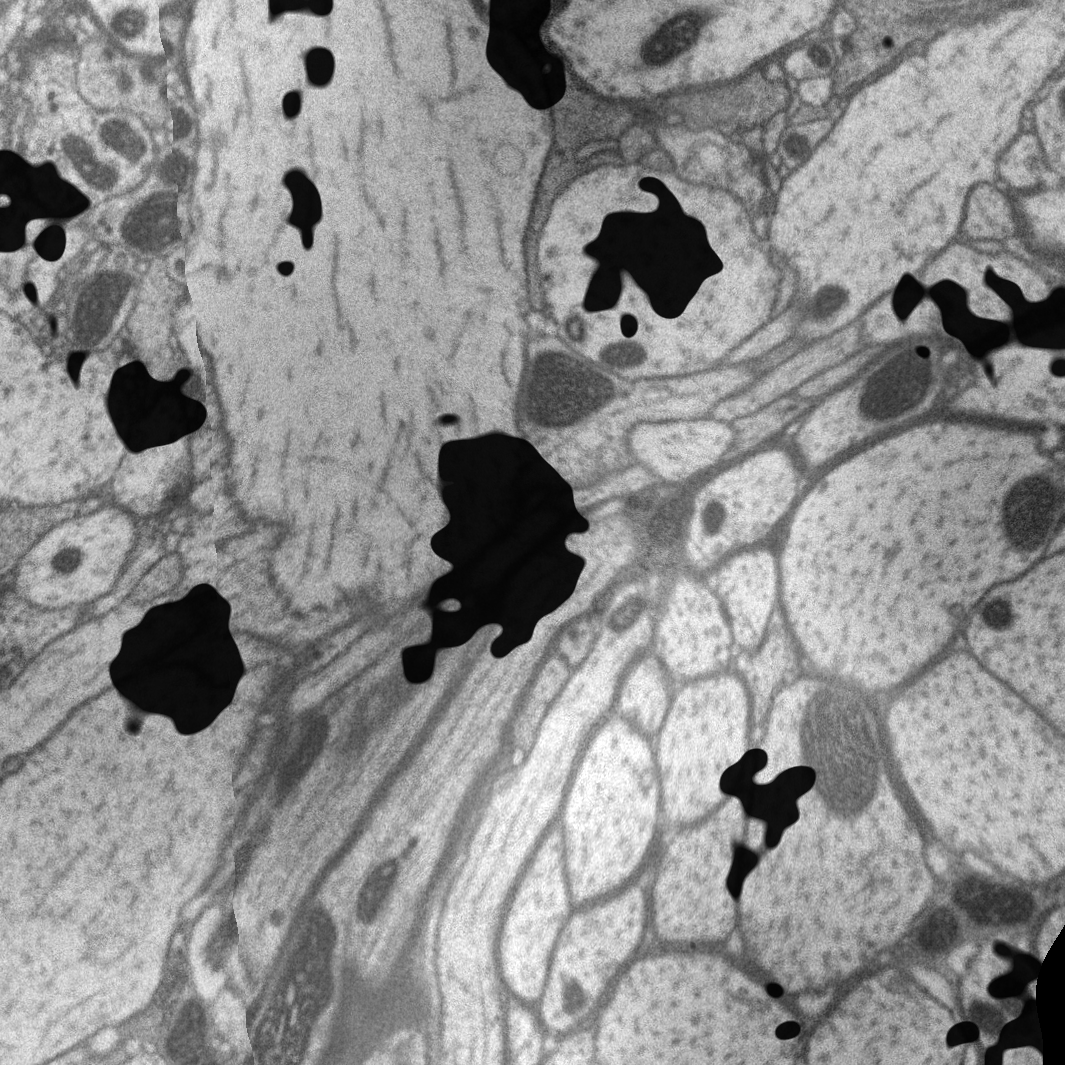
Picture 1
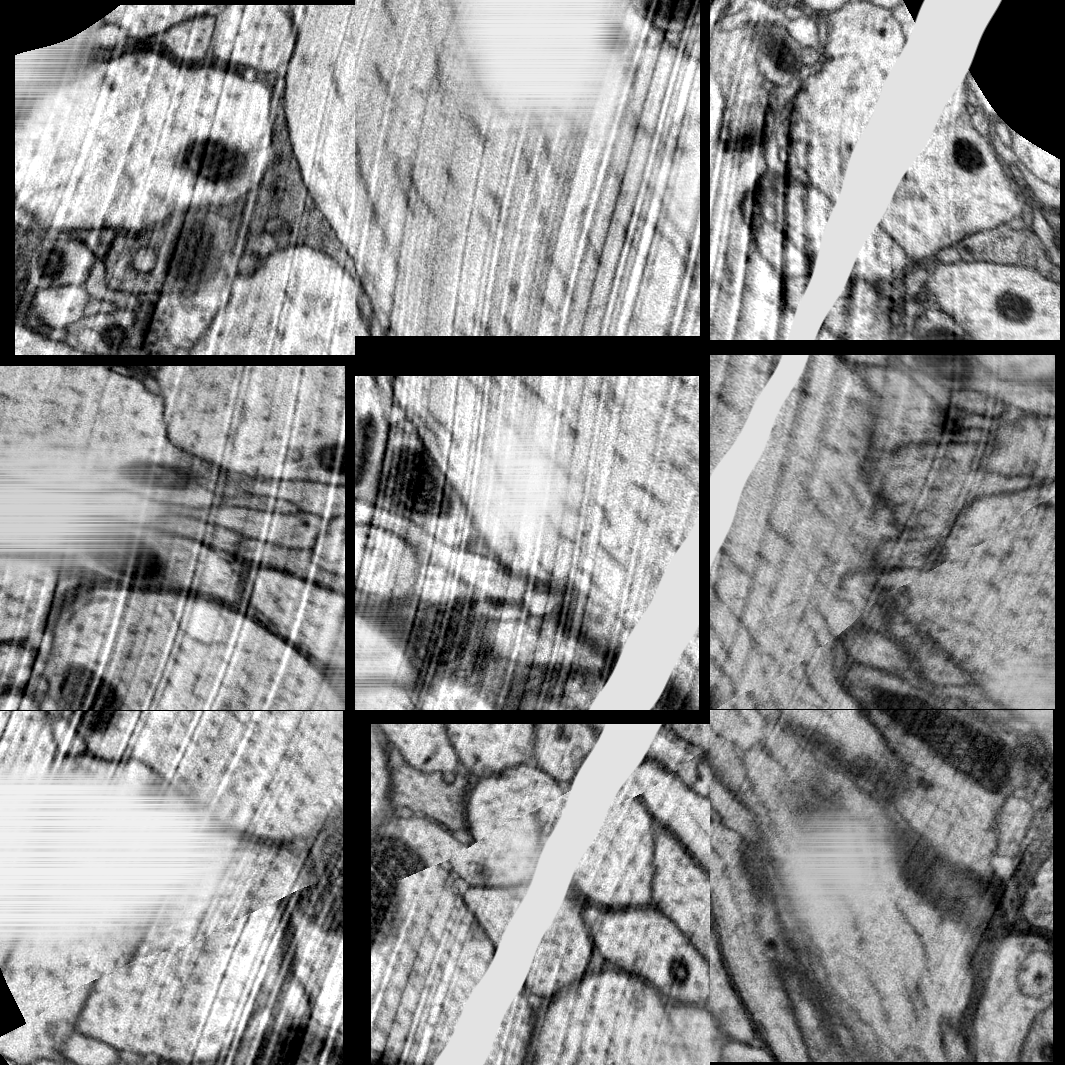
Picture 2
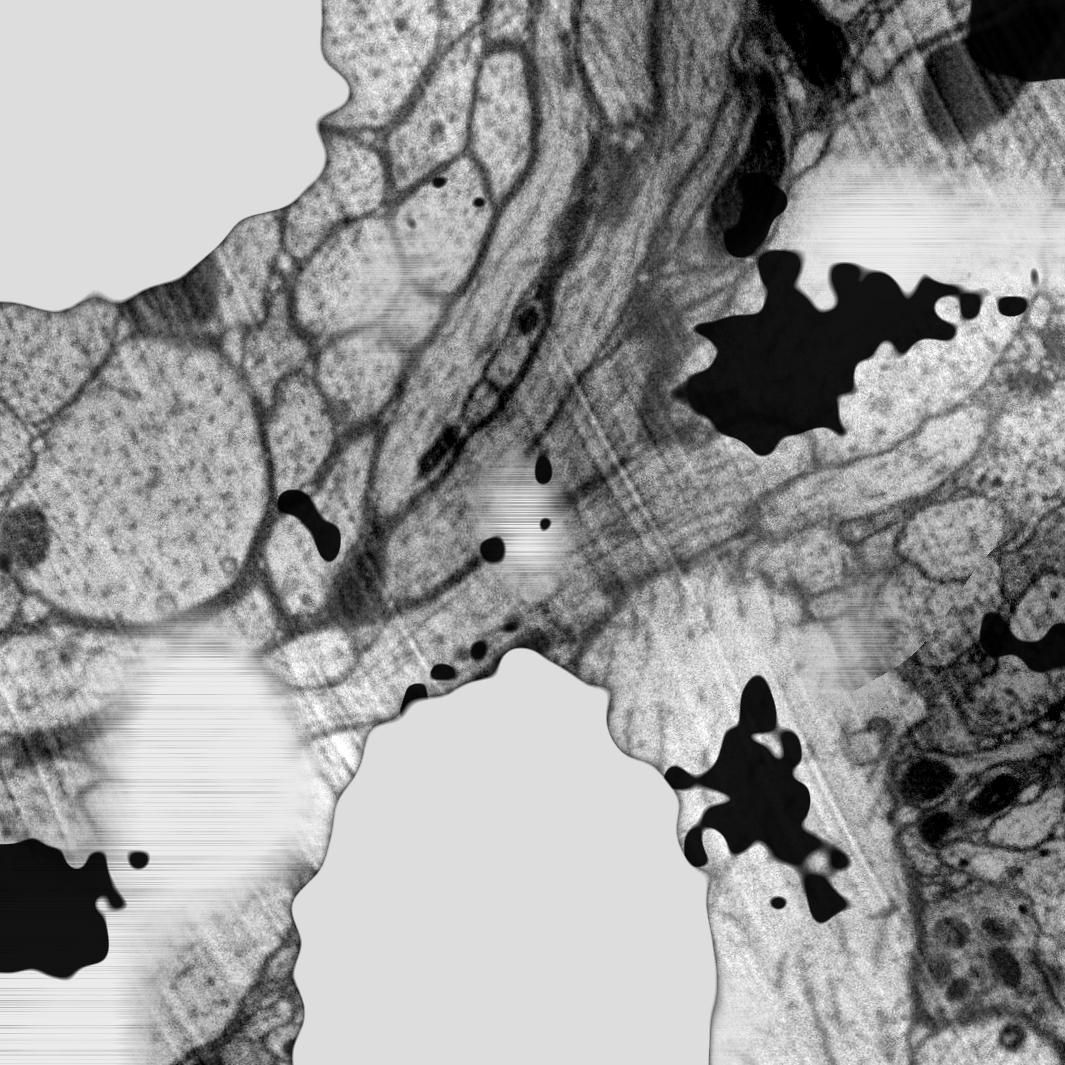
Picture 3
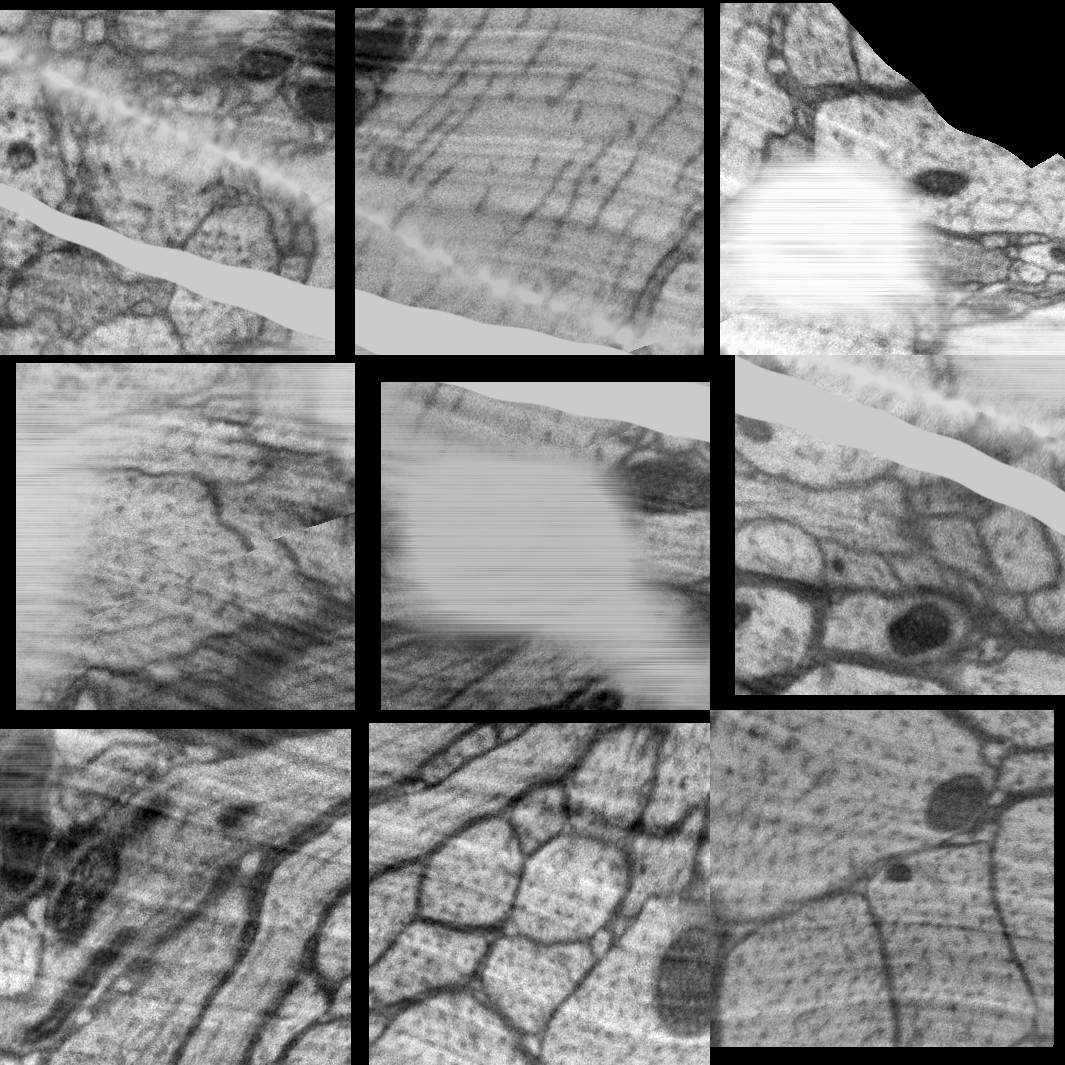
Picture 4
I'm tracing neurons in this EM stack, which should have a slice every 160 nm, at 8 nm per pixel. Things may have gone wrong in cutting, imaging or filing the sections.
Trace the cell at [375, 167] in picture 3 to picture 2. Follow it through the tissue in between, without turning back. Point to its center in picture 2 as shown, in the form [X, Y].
[549, 939]

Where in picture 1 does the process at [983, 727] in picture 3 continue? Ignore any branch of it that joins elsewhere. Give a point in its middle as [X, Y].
[58, 433]

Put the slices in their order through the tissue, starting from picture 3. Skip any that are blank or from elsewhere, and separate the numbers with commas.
3, 4, 1, 2

